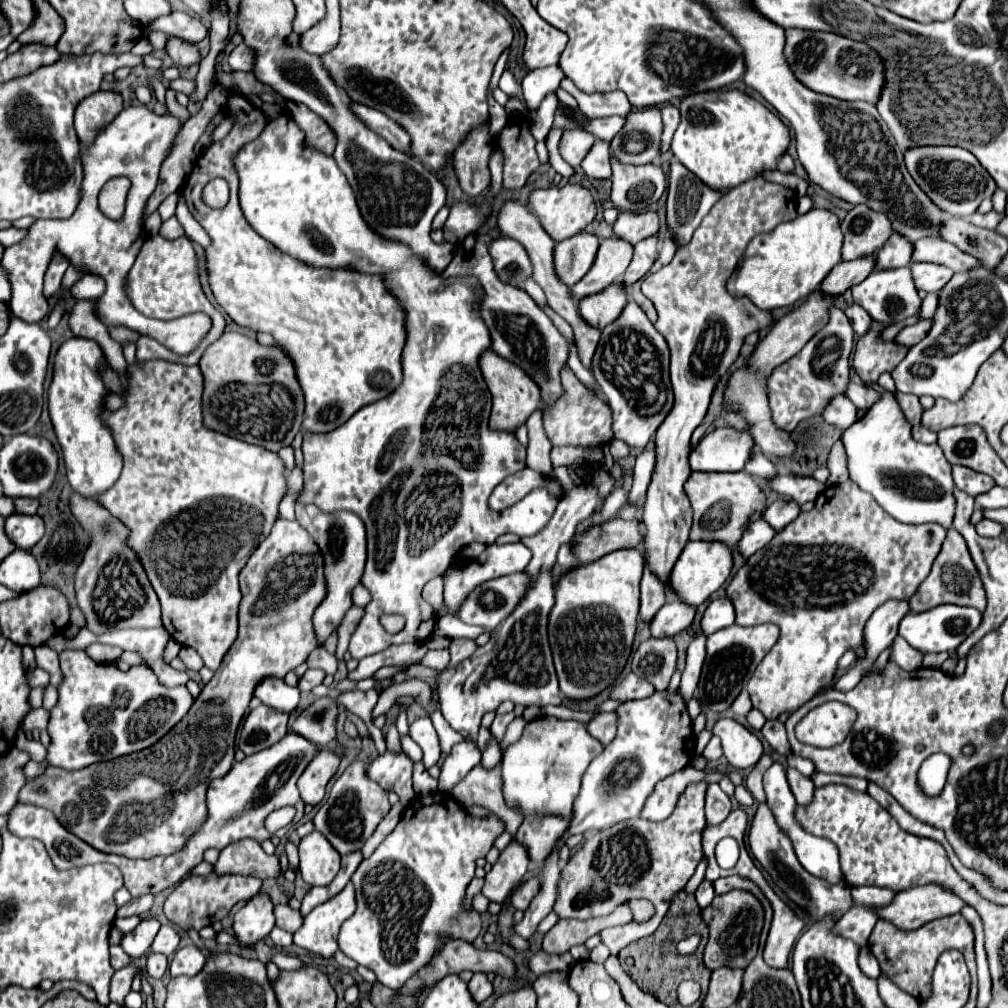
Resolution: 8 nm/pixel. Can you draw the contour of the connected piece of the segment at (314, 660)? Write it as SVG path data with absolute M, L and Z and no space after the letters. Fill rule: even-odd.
M323 646L313 650L307 658L306 663L309 668L320 668L330 675L334 675L338 669L338 661L335 655L327 652Z

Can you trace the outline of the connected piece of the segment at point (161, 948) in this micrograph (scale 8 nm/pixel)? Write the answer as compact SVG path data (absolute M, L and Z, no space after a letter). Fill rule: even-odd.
M161 925L157 937L155 937L153 945L151 945L151 951L163 953L163 955L171 957L171 955L177 951L179 941L181 941L181 935L179 935L179 931L177 931L175 927L171 927L171 925Z

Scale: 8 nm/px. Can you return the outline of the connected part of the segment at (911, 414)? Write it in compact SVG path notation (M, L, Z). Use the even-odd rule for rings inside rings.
M895 391L893 395L897 397L897 403L899 403L899 407L903 409L903 413L905 413L905 417L907 417L907 421L909 421L909 423L913 423L913 425L921 423L923 407L921 407L919 399L917 399L915 395L905 395L905 393L899 393L899 391Z

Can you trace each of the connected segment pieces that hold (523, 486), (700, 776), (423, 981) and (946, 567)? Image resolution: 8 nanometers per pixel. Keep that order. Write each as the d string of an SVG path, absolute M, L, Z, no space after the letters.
M525 467L523 471L513 473L511 477L507 477L503 483L499 483L495 487L495 491L489 497L489 509L499 513L499 511L515 505L517 501L521 501L527 493L531 493L537 487L545 487L555 497L565 493L561 481L557 481L557 479L553 481L553 479L549 479L549 477L541 475L541 473L535 473L533 469Z
M693 767L677 771L677 773L673 773L667 779L657 783L655 791L647 797L645 807L641 809L639 817L647 819L647 821L663 821L671 815L679 795L685 791L685 787L691 781L703 781L705 779L708 783L718 783L724 776L728 776L735 786L743 784L743 777L735 771L722 773L708 773L705 771L703 773L703 771L695 771Z
M455 939L455 941L451 941L451 943L447 943L435 957L433 957L433 961L429 961L423 969L419 969L413 977L411 977L411 981L407 981L407 985L403 985L403 989L399 989L399 995L413 995L415 991L419 991L419 989L425 989L425 987L431 987L431 985L435 985L437 981L441 981L443 977L447 977L447 975L459 975L461 971L472 971L476 972L485 972L485 973L499 973L499 975L505 975L505 977L513 977L515 975L515 965L513 965L513 961L511 959L507 959L505 955L501 955L499 951L491 951L491 949L485 949L485 951L481 951L481 949L475 949L471 943L465 943L465 941L461 941L461 939Z
M957 529L947 531L947 539L941 547L941 553L937 555L937 559L933 563L929 577L923 581L923 585L917 589L917 593L909 599L911 611L927 611L927 609L943 605L943 603L967 605L967 607L975 607L979 611L985 609L985 589L979 579L979 571L975 569L975 563L971 561L965 539L961 537L961 533L957 533Z

